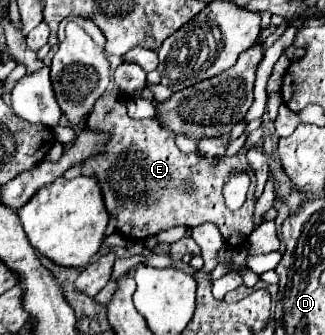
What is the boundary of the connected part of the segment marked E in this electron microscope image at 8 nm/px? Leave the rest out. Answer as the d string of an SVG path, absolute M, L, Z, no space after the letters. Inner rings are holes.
M112 90L112 95L99 99L94 112L86 124L86 128L96 132L112 134L112 140L102 156L94 156L84 164L70 168L64 176L94 176L100 184L104 204L110 216L116 218L116 230L130 240L146 240L148 236L156 236L162 230L174 226L196 228L200 224L212 222L218 226L224 242L230 248L240 248L246 238L256 230L254 224L254 188L256 180L252 180L252 188L248 192L248 200L236 212L230 212L224 204L222 186L228 180L228 174L234 166L248 170L246 146L240 148L234 156L208 158L200 152L184 154L174 144L174 132L162 128L160 120L144 118L134 120L128 116L126 100L121 100L120 90Z

